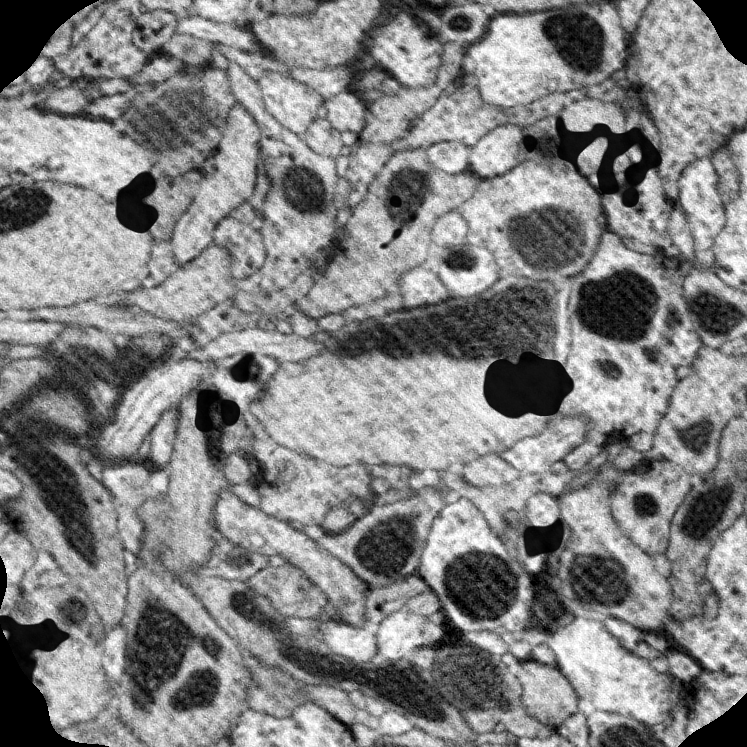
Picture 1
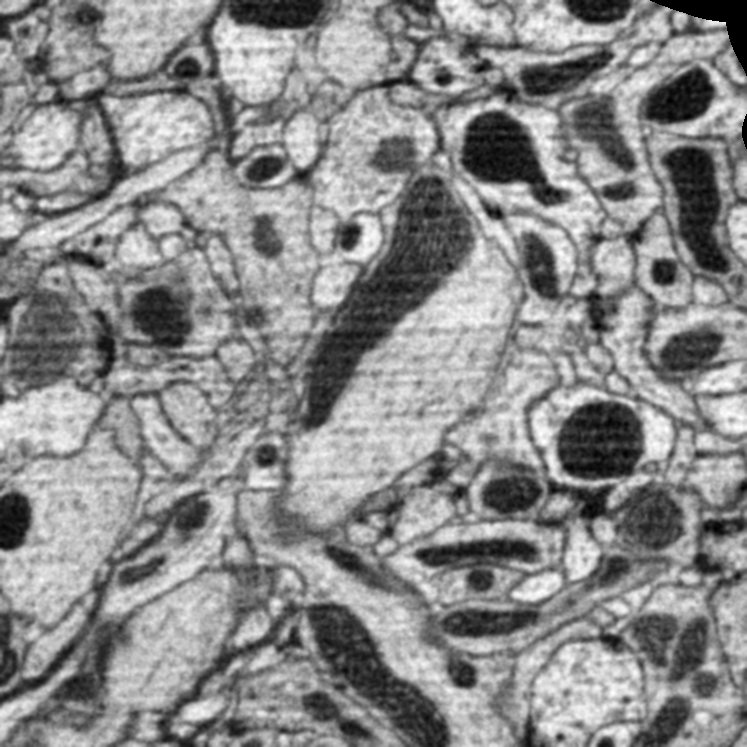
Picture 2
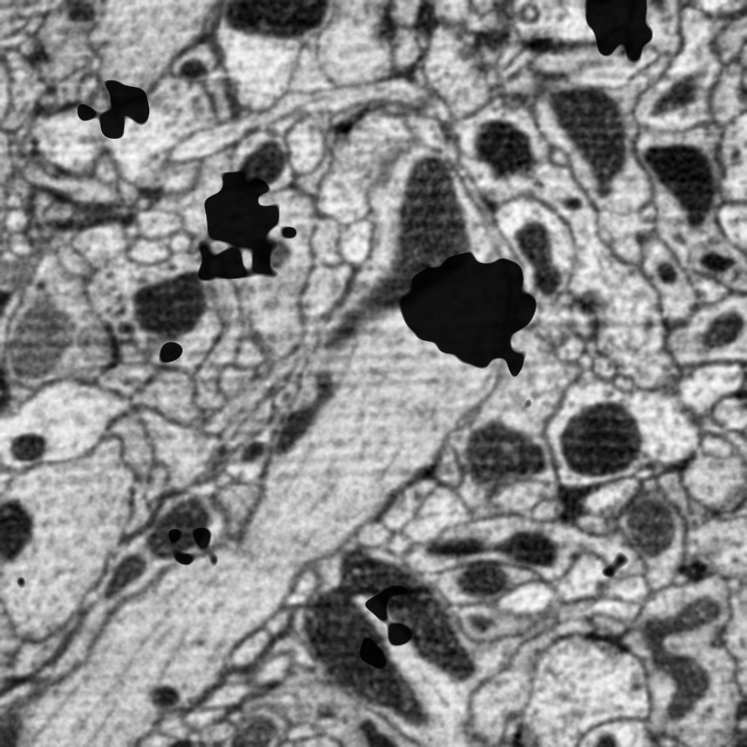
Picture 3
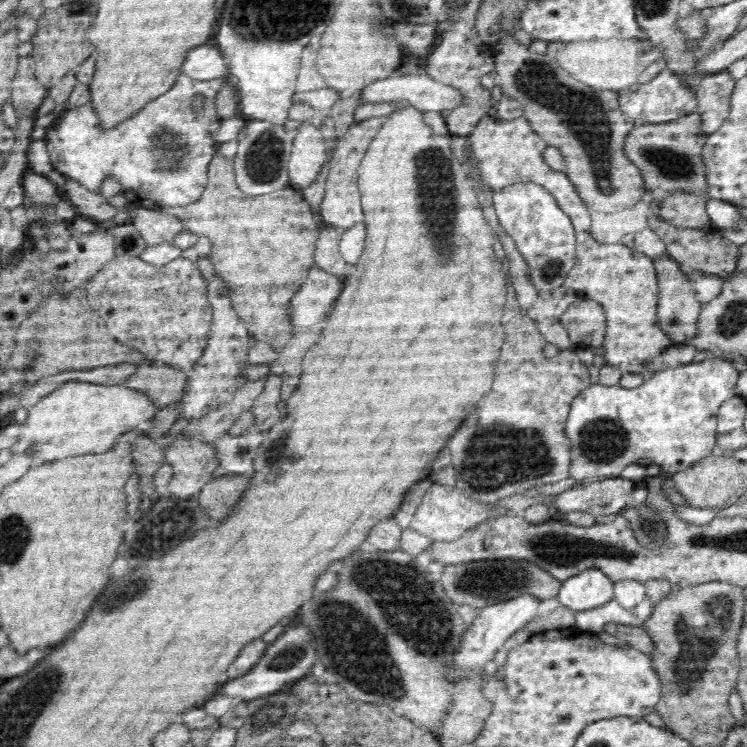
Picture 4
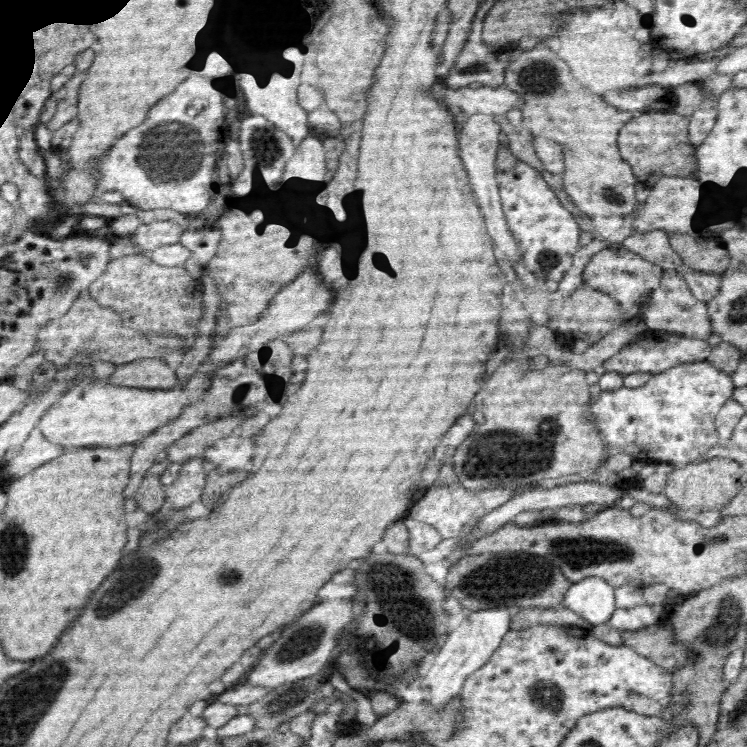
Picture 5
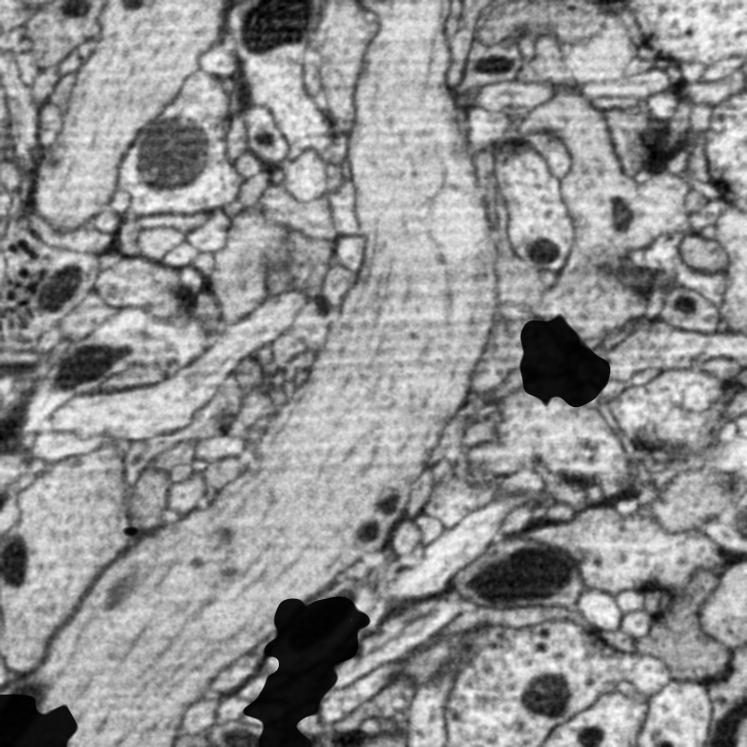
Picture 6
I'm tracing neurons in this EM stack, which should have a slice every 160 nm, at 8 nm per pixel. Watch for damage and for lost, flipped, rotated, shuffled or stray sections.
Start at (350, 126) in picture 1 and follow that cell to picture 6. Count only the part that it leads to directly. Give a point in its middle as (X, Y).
(155, 244)

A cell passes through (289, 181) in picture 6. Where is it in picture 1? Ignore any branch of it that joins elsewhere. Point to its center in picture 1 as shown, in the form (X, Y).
(496, 154)

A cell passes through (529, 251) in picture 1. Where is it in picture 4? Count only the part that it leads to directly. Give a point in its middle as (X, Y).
(341, 206)

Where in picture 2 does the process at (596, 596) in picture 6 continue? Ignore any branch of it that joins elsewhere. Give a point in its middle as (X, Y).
(582, 554)

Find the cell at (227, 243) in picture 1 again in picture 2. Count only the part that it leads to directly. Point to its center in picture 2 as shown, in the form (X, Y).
(124, 378)

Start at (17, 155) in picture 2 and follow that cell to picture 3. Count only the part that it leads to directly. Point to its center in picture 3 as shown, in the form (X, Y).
(139, 136)

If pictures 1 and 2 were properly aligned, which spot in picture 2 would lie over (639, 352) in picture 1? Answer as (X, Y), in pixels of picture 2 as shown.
(542, 167)

